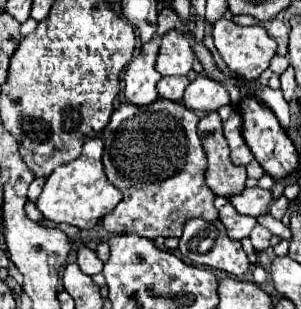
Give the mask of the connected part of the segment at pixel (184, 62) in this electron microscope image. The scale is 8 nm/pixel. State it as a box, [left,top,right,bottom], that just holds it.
[156,30,194,76]

